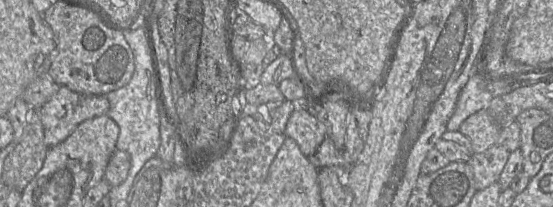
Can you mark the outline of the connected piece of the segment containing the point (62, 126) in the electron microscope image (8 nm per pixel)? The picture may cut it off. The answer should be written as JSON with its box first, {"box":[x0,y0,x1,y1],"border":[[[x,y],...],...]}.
{"box":[39,86,109,148],"border":[[[61,86],[39,110],[45,144],[48,148],[60,144],[80,123],[107,115],[109,107],[109,101],[104,95],[81,94]]]}

